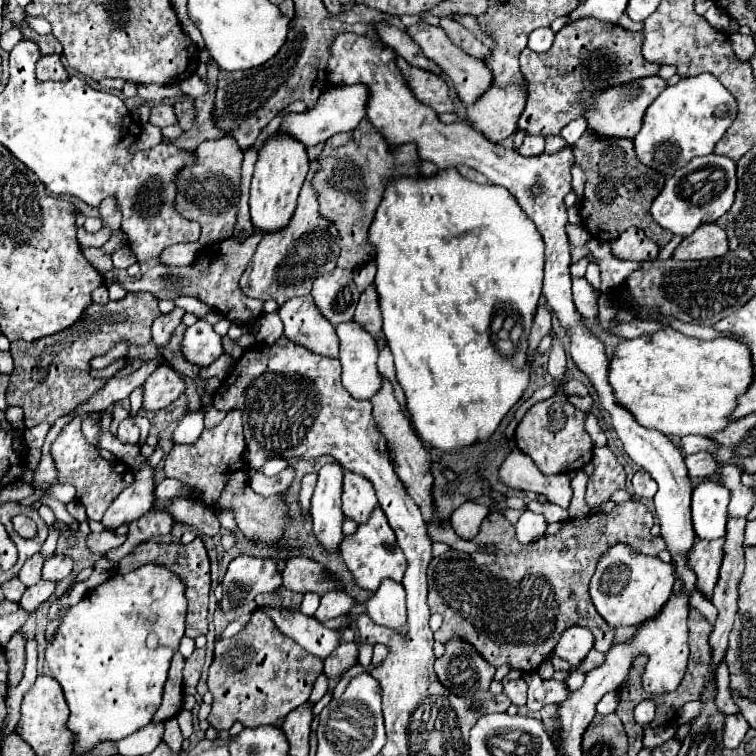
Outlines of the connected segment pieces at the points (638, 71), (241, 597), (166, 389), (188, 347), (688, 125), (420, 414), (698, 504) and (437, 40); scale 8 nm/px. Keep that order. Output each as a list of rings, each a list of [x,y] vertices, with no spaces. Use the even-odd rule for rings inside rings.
[[[578,19],[574,23],[564,25],[556,33],[556,39],[554,39],[554,45],[550,47],[550,51],[534,53],[526,47],[520,53],[520,71],[526,77],[526,107],[524,107],[524,111],[518,119],[518,127],[524,129],[526,133],[544,135],[544,137],[546,135],[558,135],[562,131],[562,127],[566,127],[570,121],[586,115],[586,105],[580,101],[582,97],[588,99],[588,97],[592,97],[596,93],[602,93],[610,87],[624,85],[624,83],[630,83],[634,79],[656,75],[660,65],[650,63],[642,57],[642,53],[640,53],[642,41],[644,41],[642,33],[626,31],[620,25],[602,23],[598,19]]]
[[[246,555],[236,557],[224,575],[224,597],[220,609],[230,613],[238,605],[254,601],[258,593],[272,593],[282,585],[282,575],[276,571],[272,559],[252,559]]]
[[[160,365],[150,379],[144,383],[144,409],[158,411],[174,403],[180,395],[184,395],[186,383],[184,377],[170,365]]]
[[[198,320],[198,323],[188,327],[188,331],[184,335],[182,353],[188,361],[202,365],[202,367],[208,367],[224,353],[222,337],[212,329],[210,323]]]
[[[700,73],[680,79],[676,85],[666,87],[648,107],[642,129],[634,137],[634,151],[642,163],[672,177],[692,157],[710,155],[736,119],[736,113],[738,105],[734,95],[714,75]]]
[[[452,167],[450,171],[442,171],[436,177],[430,179],[400,179],[390,183],[386,187],[386,195],[376,211],[376,217],[370,227],[370,243],[376,247],[376,263],[378,263],[378,273],[374,279],[378,297],[380,297],[380,309],[384,317],[384,335],[390,343],[390,349],[394,353],[394,365],[396,365],[396,379],[398,385],[404,389],[406,397],[406,409],[410,413],[410,425],[416,429],[416,435],[422,443],[428,443],[432,449],[438,449],[442,453],[458,453],[462,449],[472,447],[474,443],[484,443],[494,435],[498,429],[500,421],[506,417],[506,413],[520,401],[522,393],[526,391],[530,383],[530,367],[528,363],[528,337],[530,329],[534,323],[536,307],[538,307],[538,297],[542,291],[542,255],[544,255],[544,241],[542,235],[538,233],[536,225],[528,219],[526,211],[518,205],[516,197],[498,185],[478,185],[474,181],[468,181],[456,173]],[[500,305],[510,305],[520,311],[522,321],[524,321],[524,335],[518,345],[518,355],[514,357],[502,357],[490,343],[490,323],[496,315],[496,309]]]
[[[702,481],[692,491],[692,523],[700,539],[726,535],[726,507],[730,491],[714,481]]]
[[[418,23],[418,25],[412,25],[412,27],[410,27],[410,35],[412,35],[412,39],[422,47],[424,55],[426,55],[428,59],[432,59],[432,61],[452,79],[452,83],[454,83],[454,87],[456,87],[456,95],[458,95],[458,99],[460,99],[466,107],[474,105],[474,103],[492,87],[494,75],[492,75],[492,71],[488,69],[488,65],[486,65],[484,61],[478,61],[478,59],[470,57],[470,55],[464,53],[460,47],[456,47],[456,45],[446,37],[446,33],[442,31],[442,27],[432,27],[432,25],[428,25],[428,23]]]

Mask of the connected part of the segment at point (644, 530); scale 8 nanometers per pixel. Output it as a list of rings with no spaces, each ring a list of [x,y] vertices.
[[[620,503],[612,513],[590,513],[586,517],[562,521],[562,527],[556,535],[544,535],[542,539],[524,545],[516,539],[514,527],[506,521],[506,517],[500,511],[490,511],[488,517],[482,521],[480,533],[476,535],[474,541],[482,545],[484,543],[496,545],[496,557],[498,557],[496,565],[490,567],[472,565],[468,553],[460,553],[452,549],[450,553],[434,557],[428,567],[428,605],[432,613],[440,613],[444,617],[444,623],[436,631],[434,639],[446,643],[452,637],[462,637],[468,643],[472,643],[474,649],[482,657],[486,657],[486,661],[490,661],[494,667],[508,663],[512,669],[518,671],[536,671],[542,659],[548,653],[552,653],[562,631],[570,625],[588,627],[594,635],[594,649],[608,649],[610,645],[626,641],[626,637],[632,637],[636,627],[626,627],[626,631],[612,631],[612,627],[606,627],[606,621],[598,615],[588,595],[588,583],[594,575],[598,557],[606,551],[608,545],[624,541],[632,545],[638,553],[646,553],[654,557],[665,550],[664,539],[654,537],[650,533],[652,527],[654,527],[654,517],[644,503]]]

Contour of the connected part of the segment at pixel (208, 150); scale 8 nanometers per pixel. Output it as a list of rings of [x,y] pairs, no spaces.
[[[222,137],[216,141],[204,141],[198,145],[196,163],[178,175],[178,213],[186,219],[194,219],[202,227],[200,243],[202,247],[220,243],[228,239],[236,225],[238,201],[240,201],[240,181],[242,181],[242,149],[232,137]]]

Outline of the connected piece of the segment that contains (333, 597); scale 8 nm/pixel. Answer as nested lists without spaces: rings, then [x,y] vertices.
[[[330,591],[330,593],[322,595],[320,607],[314,613],[314,617],[318,621],[326,621],[326,619],[332,619],[332,617],[338,617],[338,615],[346,615],[346,613],[352,613],[354,605],[358,605],[356,599],[352,599],[346,591],[342,591],[342,593]]]

